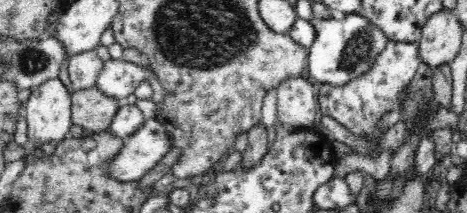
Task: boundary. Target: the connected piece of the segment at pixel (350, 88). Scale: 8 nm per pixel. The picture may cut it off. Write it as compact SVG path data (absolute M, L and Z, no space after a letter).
M388 40L378 55L371 61L369 70L357 75L341 86L322 84L316 95L321 116L338 121L356 140L367 145L380 144L386 131L380 127L380 121L400 104L402 91L410 85L422 63L417 42L399 42Z

